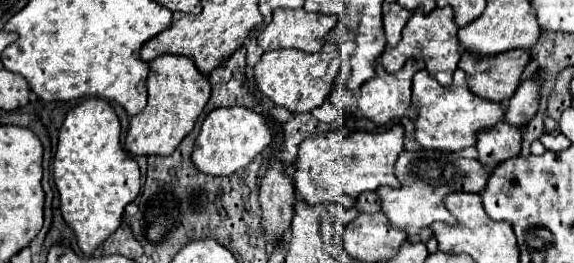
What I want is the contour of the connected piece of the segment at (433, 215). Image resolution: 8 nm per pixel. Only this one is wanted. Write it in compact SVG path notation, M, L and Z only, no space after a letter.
M404 150L396 162L396 178L400 188L378 188L382 198L382 212L388 216L392 226L402 228L408 234L420 236L424 242L432 236L430 224L440 220L446 224L456 224L456 218L444 208L444 198L452 192L484 192L486 182L490 180L490 170L486 170L474 158L462 158L456 152L432 152Z

